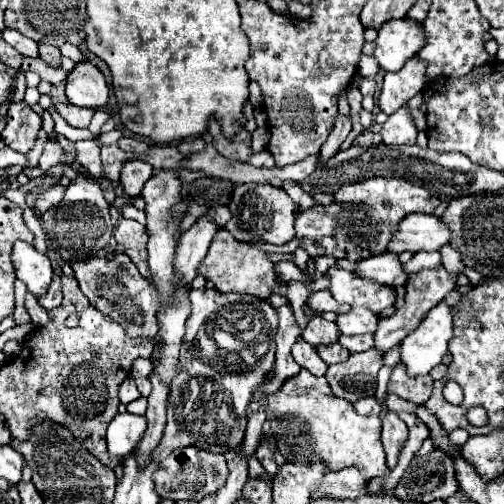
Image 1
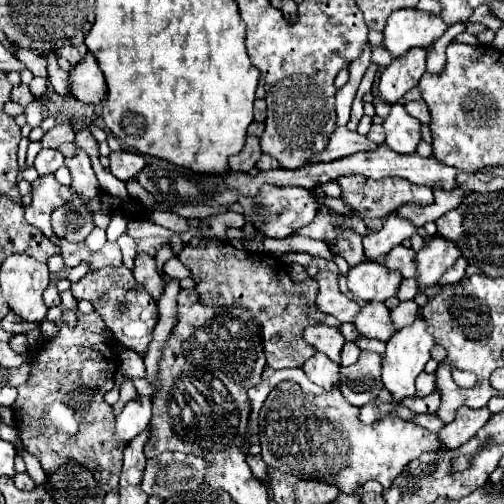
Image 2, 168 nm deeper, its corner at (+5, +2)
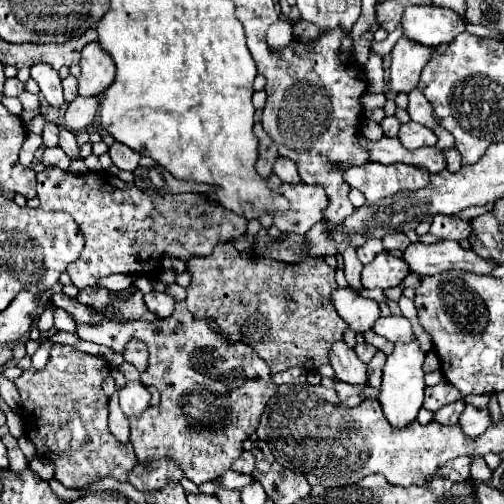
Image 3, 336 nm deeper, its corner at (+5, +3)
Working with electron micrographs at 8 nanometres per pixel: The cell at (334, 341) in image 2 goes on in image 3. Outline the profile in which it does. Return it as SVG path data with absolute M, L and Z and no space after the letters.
M344 341L332 343L328 357L336 373L336 379L350 385L366 385L366 365L356 357L356 353Z

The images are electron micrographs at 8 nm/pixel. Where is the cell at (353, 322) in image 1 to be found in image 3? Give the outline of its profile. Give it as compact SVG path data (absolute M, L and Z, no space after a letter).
M388 315L388 317L378 317L374 327L372 327L374 333L386 337L388 341L396 343L396 341L410 341L412 339L412 325L406 317L396 317L396 315Z

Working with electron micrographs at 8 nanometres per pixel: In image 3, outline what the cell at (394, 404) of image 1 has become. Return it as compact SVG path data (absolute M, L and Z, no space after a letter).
M442 379L438 385L426 387L424 407L426 407L428 411L436 413L440 407L444 407L444 405L448 405L448 403L452 403L452 401L458 401L458 397L460 397L460 393L458 393L452 385L448 385L448 381Z

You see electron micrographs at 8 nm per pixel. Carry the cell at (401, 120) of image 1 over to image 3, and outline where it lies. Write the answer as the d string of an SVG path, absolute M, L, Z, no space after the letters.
M408 121L406 125L400 125L398 139L406 149L420 149L420 147L436 145L436 135L428 127L424 127L420 123L414 123L414 121Z

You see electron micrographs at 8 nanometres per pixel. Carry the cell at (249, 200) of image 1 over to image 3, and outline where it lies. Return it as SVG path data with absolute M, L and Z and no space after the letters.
M282 183L278 191L290 199L290 209L284 215L272 215L274 227L278 227L282 233L306 233L322 219L322 211L326 209L328 199L320 185Z

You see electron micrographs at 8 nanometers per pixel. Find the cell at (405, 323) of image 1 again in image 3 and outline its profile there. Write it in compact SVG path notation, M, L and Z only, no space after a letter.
M434 215L434 223L430 227L430 233L434 237L438 237L440 241L442 239L466 239L470 235L472 227L470 227L470 221L464 221L464 219L454 219L454 217L448 217L448 215Z

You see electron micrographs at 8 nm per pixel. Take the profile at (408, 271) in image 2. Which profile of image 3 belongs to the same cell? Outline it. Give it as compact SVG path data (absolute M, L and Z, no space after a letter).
M440 241L434 245L412 243L404 249L402 259L408 263L412 273L436 275L448 269L474 271L478 275L488 275L496 263L482 259L474 251L466 251L456 241Z

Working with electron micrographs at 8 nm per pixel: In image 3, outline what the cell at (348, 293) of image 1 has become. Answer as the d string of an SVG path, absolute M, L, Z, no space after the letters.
M386 251L376 255L376 259L362 269L362 287L364 289L390 289L396 287L404 281L404 277L410 273L408 265L398 259L388 255Z

